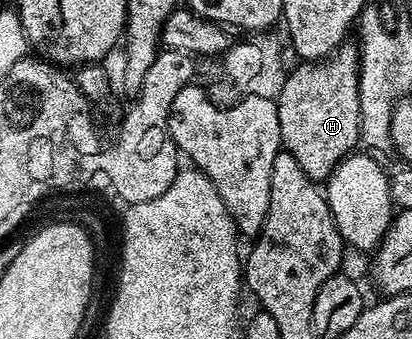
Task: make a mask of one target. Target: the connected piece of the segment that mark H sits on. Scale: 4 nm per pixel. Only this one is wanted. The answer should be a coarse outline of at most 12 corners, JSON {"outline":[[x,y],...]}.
{"outline":[[359,48],[301,63],[281,146],[317,181],[360,140]]}

